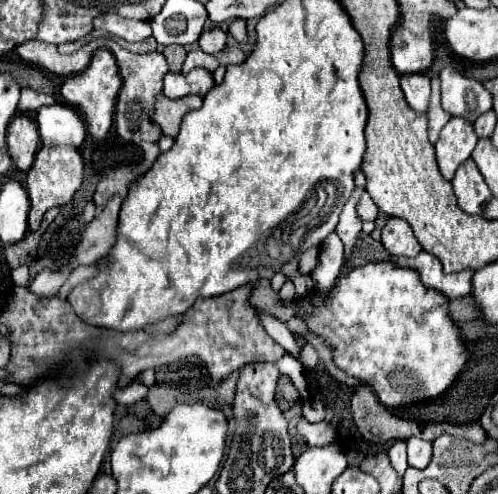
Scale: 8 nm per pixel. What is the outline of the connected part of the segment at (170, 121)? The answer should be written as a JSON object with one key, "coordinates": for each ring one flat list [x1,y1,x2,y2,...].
{"coordinates":[[160,92,156,96,152,122,160,126,164,136,176,138,184,114,194,110,194,108,200,108,200,106,202,106,200,96,184,96,184,98,178,98,178,100,170,100,170,98,164,96,164,92]]}

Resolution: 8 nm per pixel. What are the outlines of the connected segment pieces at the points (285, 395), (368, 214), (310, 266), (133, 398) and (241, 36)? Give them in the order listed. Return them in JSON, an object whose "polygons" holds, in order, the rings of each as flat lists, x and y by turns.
{"polygons":[[[282,376,280,382,278,382,278,388,276,388,276,404,282,408,282,410,288,410,296,404,298,400,298,390,296,386,292,384,292,380,288,376]],[[364,192,360,202,358,202,358,214,360,214,362,220,376,220,376,216,378,216,378,208,374,206,368,192]],[[314,246,312,250,304,250,304,254,300,254,300,274,310,274,316,268,318,254,320,246]],[[132,382,132,384,128,384,126,388,120,388,120,390,114,394,114,398,116,398,118,404,130,406,130,404,136,404,138,400,144,400,146,394,148,394,148,388,146,388,146,386,138,384,138,382]],[[234,20,230,24,230,34,236,38,236,42,246,44,248,42,248,30,246,30,246,20]]]}

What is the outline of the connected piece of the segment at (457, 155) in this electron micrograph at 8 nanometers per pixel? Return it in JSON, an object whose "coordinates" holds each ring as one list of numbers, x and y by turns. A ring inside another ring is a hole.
{"coordinates":[[452,118,442,128,440,140,436,144,436,156,440,172,446,180,452,180,456,168,470,158,476,142,478,136,474,132,474,126,464,118]]}

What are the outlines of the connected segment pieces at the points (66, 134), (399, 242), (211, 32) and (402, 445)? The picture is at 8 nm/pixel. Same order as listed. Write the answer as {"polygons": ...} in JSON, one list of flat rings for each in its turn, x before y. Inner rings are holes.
{"polygons":[[[56,102,52,106,40,108,36,122,44,146,72,144,78,148,88,136,84,118,80,118,80,114,68,104]],[[390,218,382,230,382,244,392,256,416,256,422,246,418,244,410,224,400,218]],[[218,26,208,28,198,38,198,44,200,44,202,52,206,52,206,54,218,54,226,46,226,34]],[[396,442,390,452,388,452,390,460,392,460,392,466,394,470,400,474,400,478,404,478,404,472,408,468,408,462,406,462,406,442]]]}

